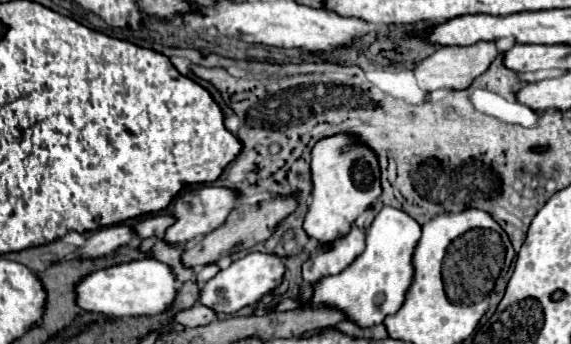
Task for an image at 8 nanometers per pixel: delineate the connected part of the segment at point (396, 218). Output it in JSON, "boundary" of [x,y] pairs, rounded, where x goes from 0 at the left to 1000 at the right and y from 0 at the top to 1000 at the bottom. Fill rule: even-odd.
{"boundary":[[[671,602],[650,660],[643,666],[639,730],[594,799],[569,805],[552,834],[548,875],[541,892],[573,881],[576,892],[594,892],[615,916],[611,933],[629,951],[653,951],[671,939],[678,916],[692,916],[709,881],[709,858],[723,823],[723,730],[737,695],[737,654],[720,637],[709,613]]]}

